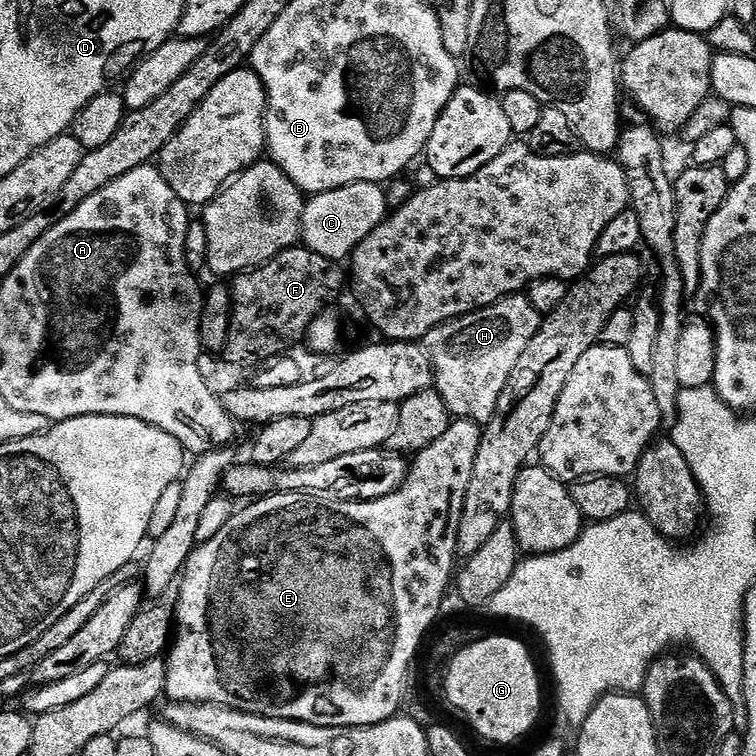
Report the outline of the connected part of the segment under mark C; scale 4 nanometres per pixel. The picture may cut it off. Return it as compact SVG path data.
M358 182L342 186L338 190L317 192L304 205L303 247L330 258L344 262L351 257L356 248L389 215L388 196L379 184Z

